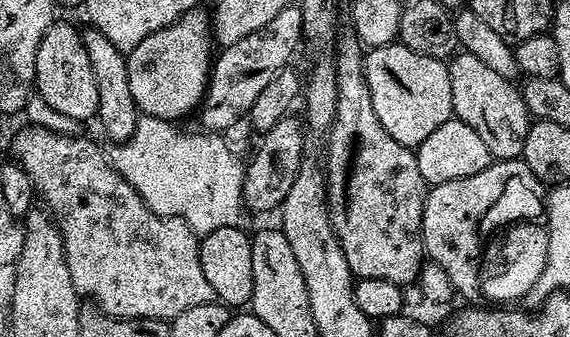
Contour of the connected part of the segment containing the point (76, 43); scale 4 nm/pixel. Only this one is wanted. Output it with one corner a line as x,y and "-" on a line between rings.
54,21
47,29
43,41
39,41
39,49
35,57
36,94
53,111
58,111
65,119
93,119
99,105
99,89
95,89
95,73
91,73
91,61
87,58
87,49
83,49
81,31
69,23

